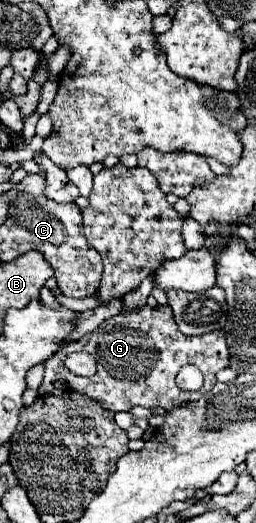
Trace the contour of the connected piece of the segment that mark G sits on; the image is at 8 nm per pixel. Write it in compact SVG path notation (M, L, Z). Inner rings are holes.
M146 305L146 307L142 307L142 309L134 311L134 313L118 313L116 317L106 319L94 333L90 333L90 335L86 335L86 337L82 337L78 341L72 341L62 351L54 353L46 361L44 381L42 381L42 385L40 385L38 391L40 393L48 393L48 385L52 385L54 381L66 381L66 385L72 391L78 391L78 393L86 395L88 399L96 399L104 409L114 411L114 413L116 411L130 411L134 405L172 409L172 407L182 405L184 401L196 401L202 395L206 395L214 387L214 383L216 383L216 377L214 375L220 369L226 369L228 367L228 359L230 359L230 355L228 355L228 347L226 347L226 332L223 329L206 333L202 337L186 337L178 329L170 307L158 305L156 309L152 309L152 307ZM76 351L88 351L98 361L96 375L92 375L92 377L78 377L78 375L74 375L72 371L68 371L64 367L64 359L70 353L76 353ZM184 365L196 365L202 371L204 385L198 391L184 391L184 389L178 389L178 385L174 383L174 377L178 375L178 371Z

